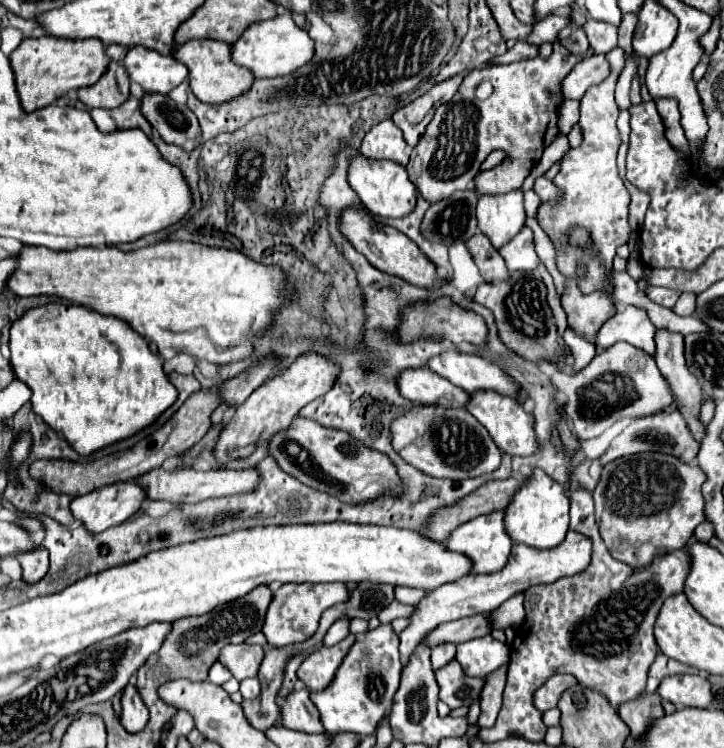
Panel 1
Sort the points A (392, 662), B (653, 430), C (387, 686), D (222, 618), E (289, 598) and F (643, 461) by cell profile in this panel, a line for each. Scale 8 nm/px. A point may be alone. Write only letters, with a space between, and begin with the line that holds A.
A C
B
D
E
F

